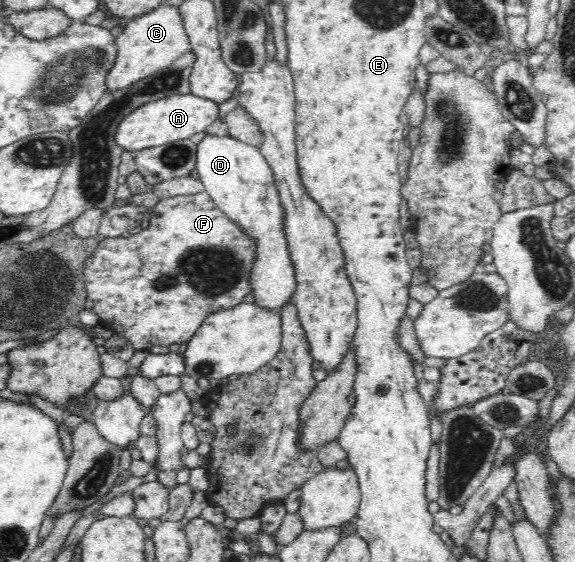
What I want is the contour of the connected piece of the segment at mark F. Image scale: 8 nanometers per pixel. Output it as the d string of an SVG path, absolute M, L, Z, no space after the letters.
M203 190L197 194L181 195L171 198L160 199L153 208L149 208L147 224L135 232L135 234L125 235L103 235L97 248L93 250L91 256L87 256L87 260L83 262L83 286L87 292L88 307L93 310L93 314L99 316L99 324L107 327L115 335L121 335L135 351L148 351L154 346L169 347L172 344L181 344L195 334L195 329L201 326L201 322L219 310L229 309L245 300L245 296L250 293L248 281L248 270L250 262L254 257L254 244L246 234L238 230L237 225L233 224L215 205L212 198Z

